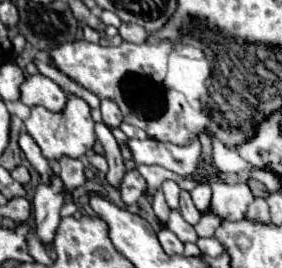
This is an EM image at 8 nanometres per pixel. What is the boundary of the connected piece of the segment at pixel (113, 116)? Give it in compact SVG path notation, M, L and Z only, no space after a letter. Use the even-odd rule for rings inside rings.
M102 100L102 122L108 126L108 128L118 128L120 122L122 122L122 114L118 112L118 106L112 102L112 100Z

